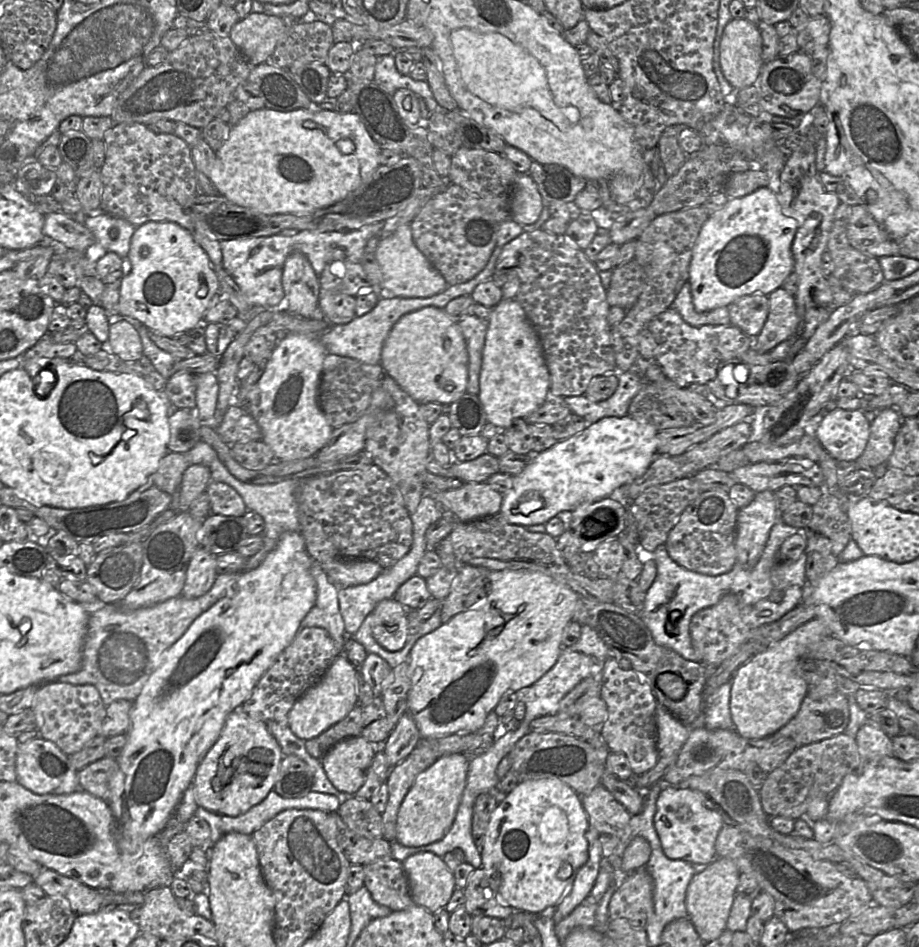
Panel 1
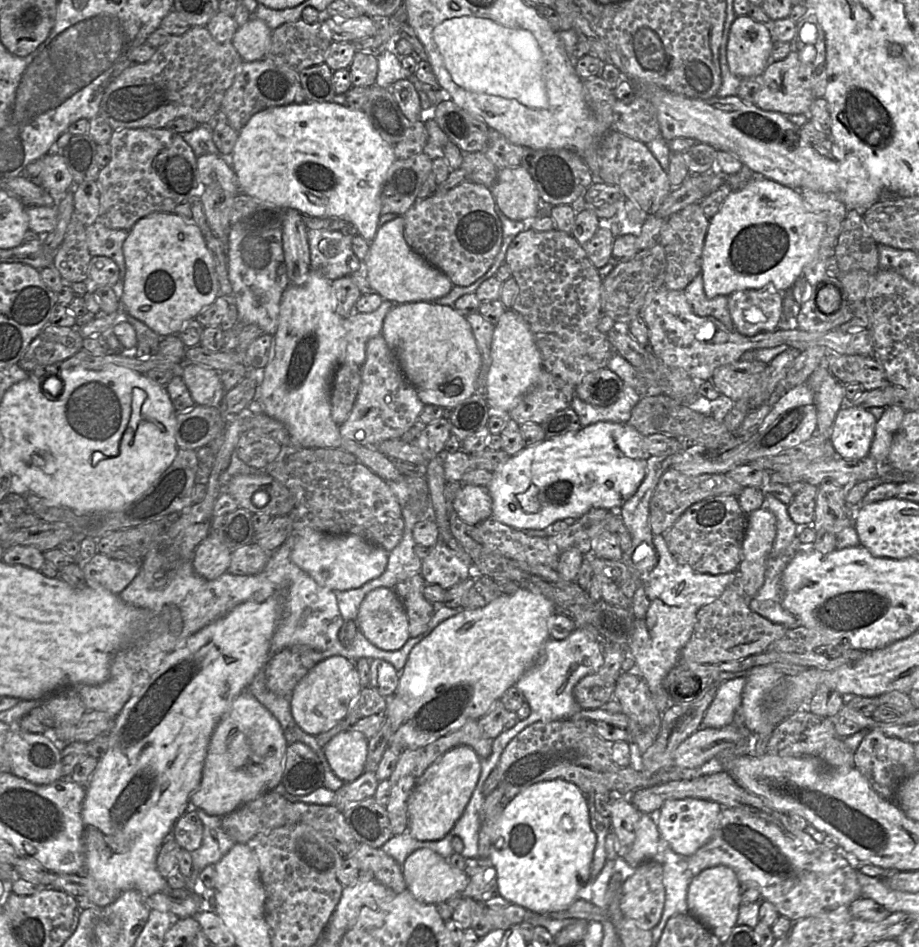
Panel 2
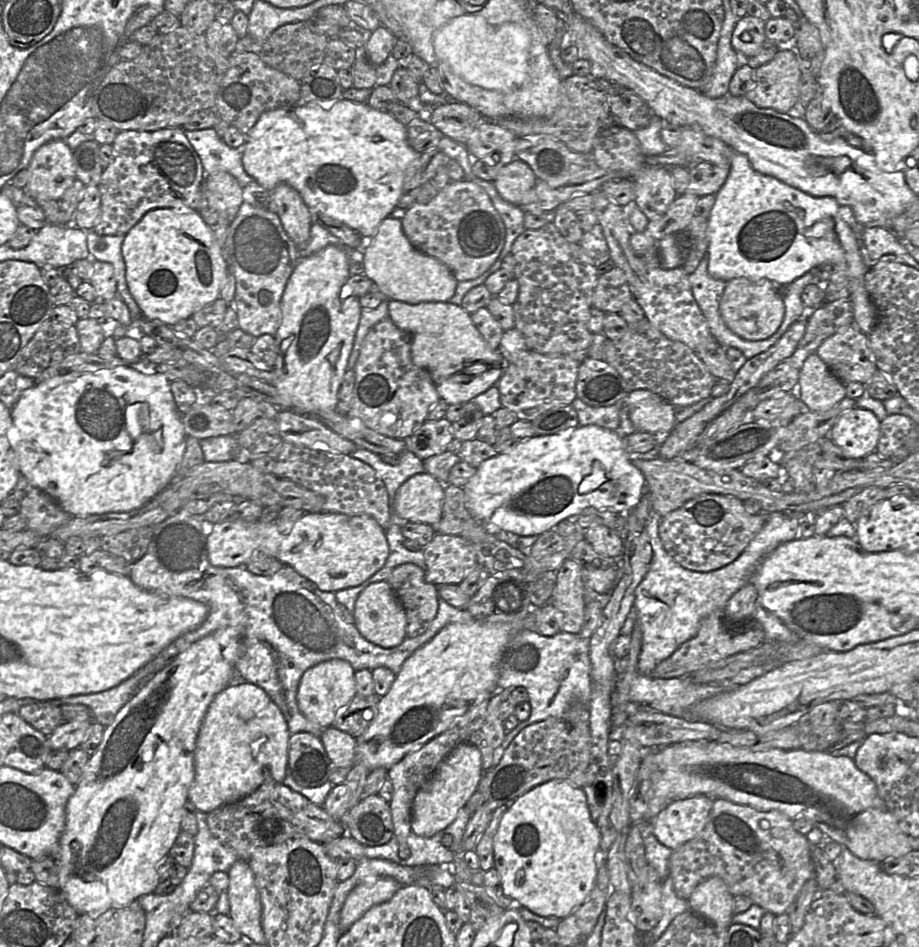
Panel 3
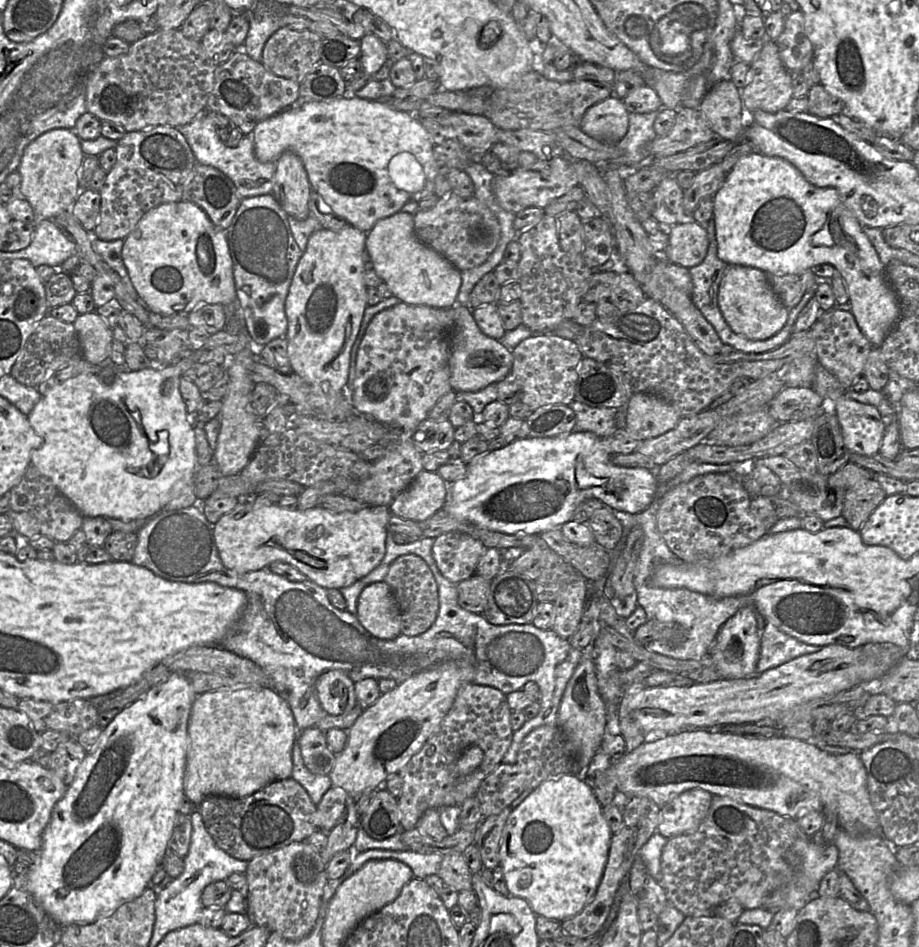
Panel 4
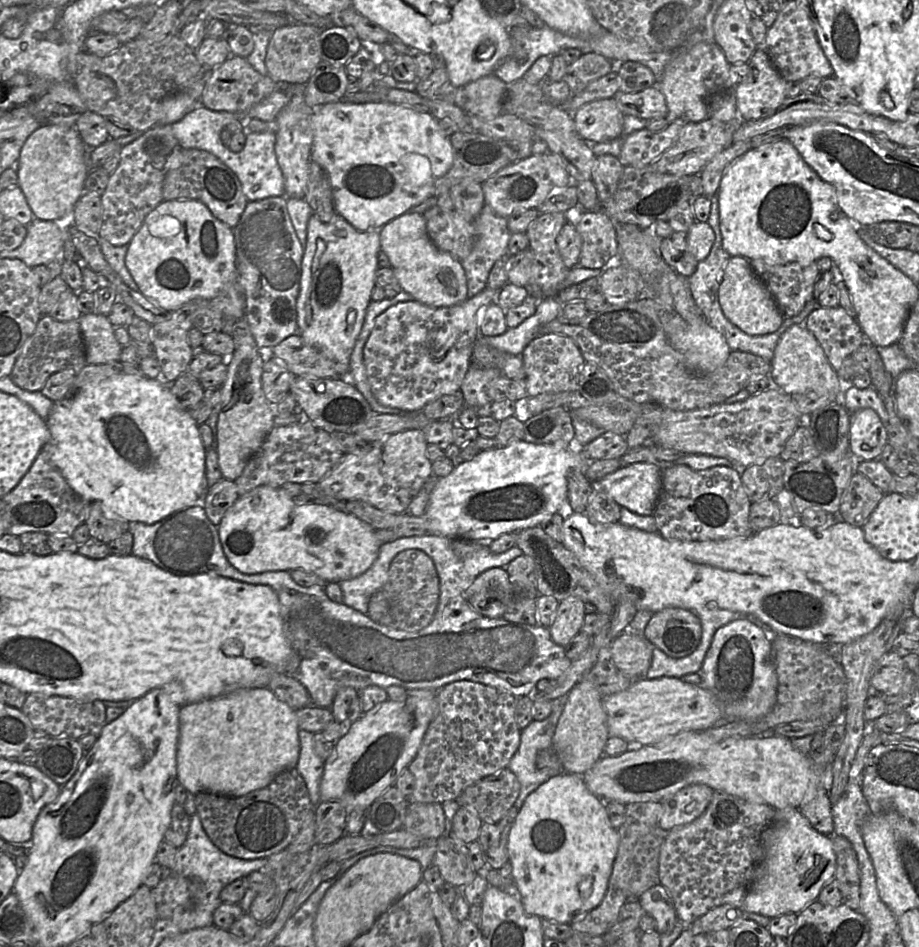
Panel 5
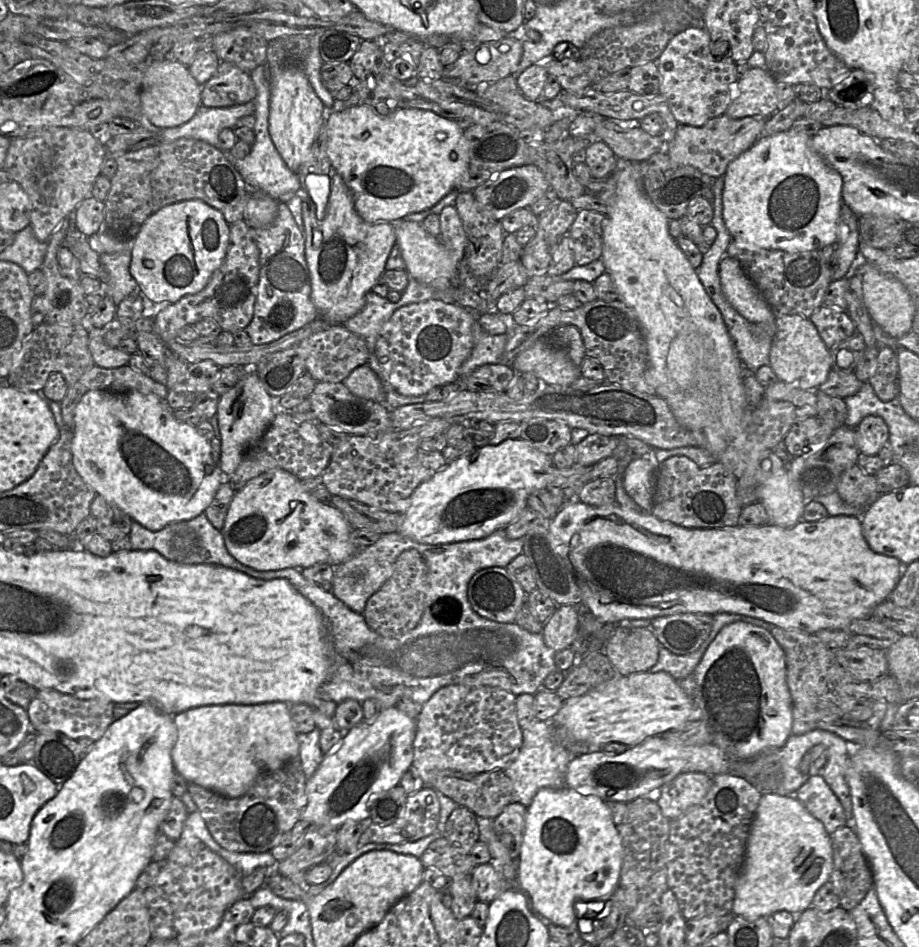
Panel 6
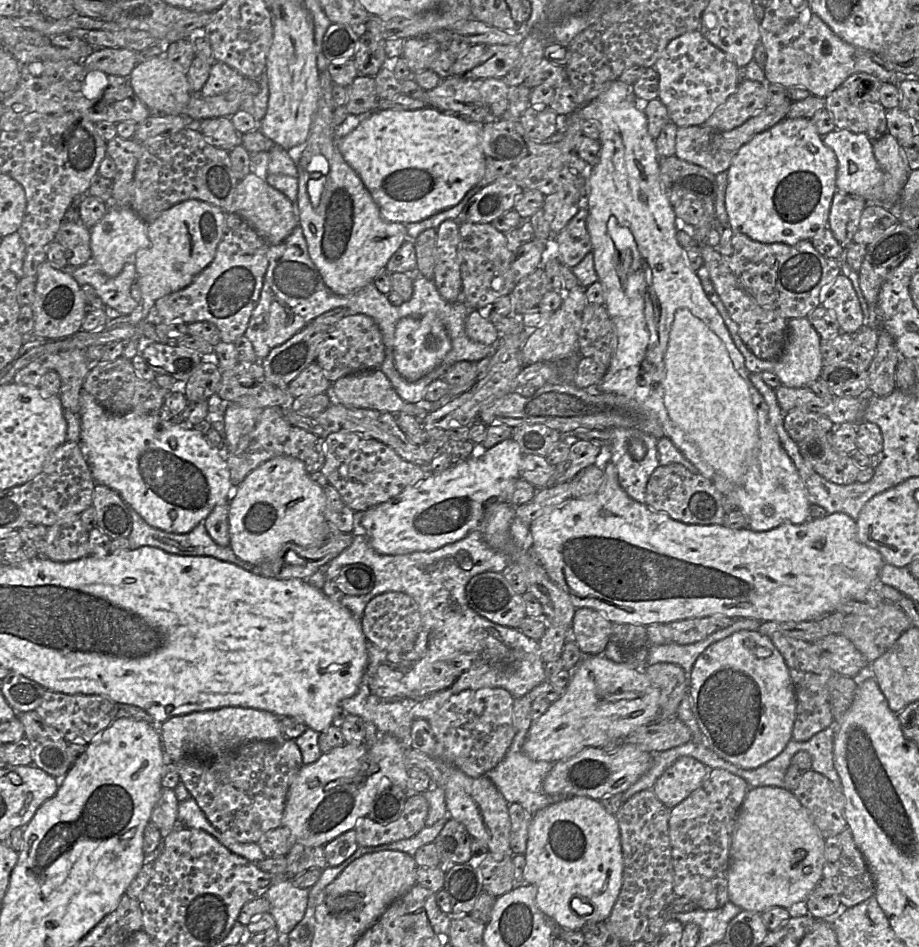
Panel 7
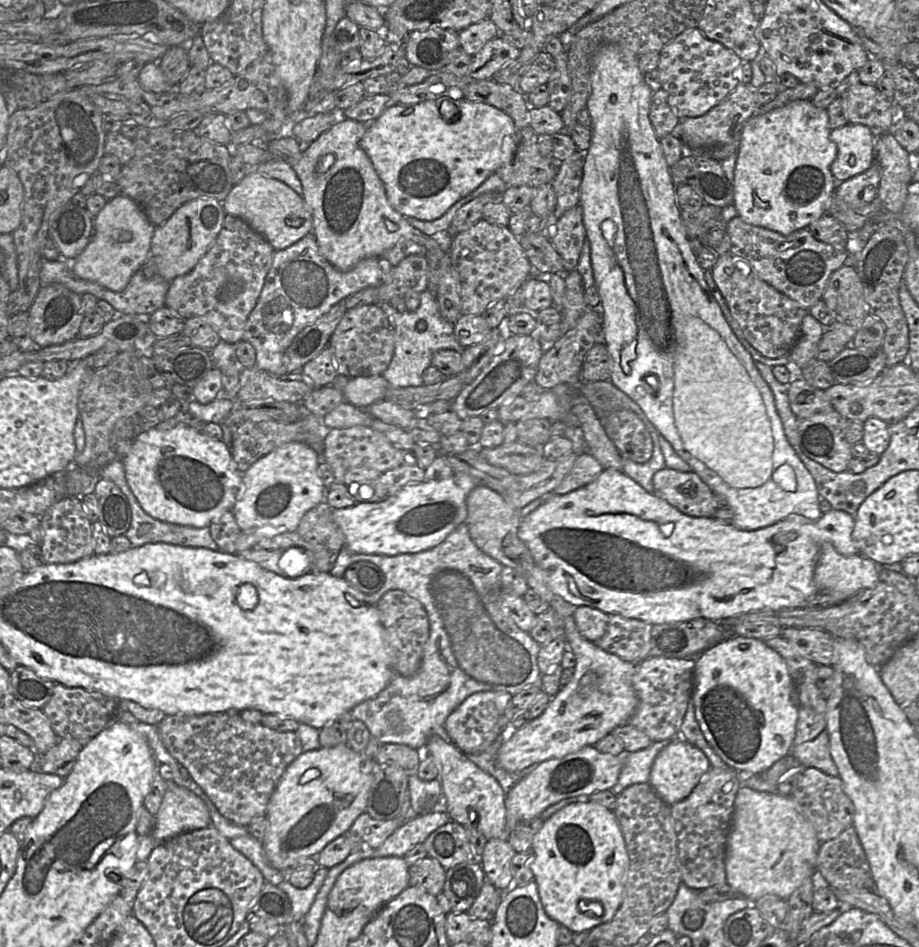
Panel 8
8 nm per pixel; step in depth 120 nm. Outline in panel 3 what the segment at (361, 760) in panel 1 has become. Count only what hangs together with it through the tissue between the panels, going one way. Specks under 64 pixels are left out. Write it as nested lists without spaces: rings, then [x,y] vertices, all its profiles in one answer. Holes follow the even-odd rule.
[[[331,726],[324,728],[320,738],[328,757],[336,768],[351,768],[356,763],[356,738]]]

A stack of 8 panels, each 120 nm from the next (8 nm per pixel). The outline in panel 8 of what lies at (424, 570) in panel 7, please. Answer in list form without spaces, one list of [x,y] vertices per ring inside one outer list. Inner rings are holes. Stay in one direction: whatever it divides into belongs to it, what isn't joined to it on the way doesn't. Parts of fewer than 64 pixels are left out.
[[[466,522],[460,524],[439,545],[418,553],[395,556],[358,554],[344,546],[329,573],[334,577],[343,577],[347,568],[358,561],[369,561],[377,565],[385,575],[383,587],[376,593],[368,594],[371,604],[376,605],[389,590],[402,590],[423,605],[430,626],[429,639],[417,673],[404,677],[394,671],[393,678],[383,691],[376,697],[357,704],[350,711],[382,744],[404,744],[418,749],[426,746],[432,735],[451,741],[445,730],[445,721],[470,695],[482,691],[502,691],[514,696],[527,686],[541,681],[542,673],[538,666],[541,645],[498,607],[503,565],[476,546]]]

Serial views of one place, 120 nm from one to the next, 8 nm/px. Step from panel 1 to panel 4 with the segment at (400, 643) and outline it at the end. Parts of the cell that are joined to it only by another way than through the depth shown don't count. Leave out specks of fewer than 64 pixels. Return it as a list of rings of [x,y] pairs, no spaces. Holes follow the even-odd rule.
[[[384,581],[369,584],[362,590],[357,602],[356,617],[378,639],[392,640],[402,634],[399,605]]]

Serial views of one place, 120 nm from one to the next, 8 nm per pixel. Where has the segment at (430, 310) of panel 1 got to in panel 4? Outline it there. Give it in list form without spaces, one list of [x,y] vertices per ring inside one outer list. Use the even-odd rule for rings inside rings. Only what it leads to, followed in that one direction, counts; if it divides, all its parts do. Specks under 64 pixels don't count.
[[[455,305],[455,322],[449,335],[450,384],[452,391],[478,391],[487,385],[499,382],[510,372],[513,365],[512,350],[499,340],[484,334],[467,305]]]

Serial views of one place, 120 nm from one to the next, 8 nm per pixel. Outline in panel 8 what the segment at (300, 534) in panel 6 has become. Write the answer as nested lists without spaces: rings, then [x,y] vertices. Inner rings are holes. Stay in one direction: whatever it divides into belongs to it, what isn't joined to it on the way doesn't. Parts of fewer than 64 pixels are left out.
[[[289,442],[261,457],[242,475],[241,494],[231,510],[241,531],[265,526],[296,531],[302,517],[325,500],[327,490],[318,475],[318,454],[303,442]]]

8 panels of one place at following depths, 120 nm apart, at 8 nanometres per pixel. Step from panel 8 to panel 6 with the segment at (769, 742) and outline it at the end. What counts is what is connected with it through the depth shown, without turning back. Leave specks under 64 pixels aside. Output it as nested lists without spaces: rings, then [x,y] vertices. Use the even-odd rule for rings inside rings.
[[[743,621],[724,626],[705,651],[694,671],[694,677],[696,679],[694,719],[703,719],[706,722],[713,735],[712,743],[728,755],[741,760],[749,760],[769,750],[780,749],[791,735],[793,722],[792,698],[787,685],[785,653],[768,629]]]

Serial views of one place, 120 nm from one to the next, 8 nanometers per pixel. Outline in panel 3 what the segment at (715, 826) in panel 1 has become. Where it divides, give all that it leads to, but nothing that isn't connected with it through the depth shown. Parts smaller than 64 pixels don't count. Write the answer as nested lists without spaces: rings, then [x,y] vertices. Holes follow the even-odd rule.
[[[698,794],[676,800],[653,820],[653,833],[660,843],[676,850],[705,828],[714,799]]]

